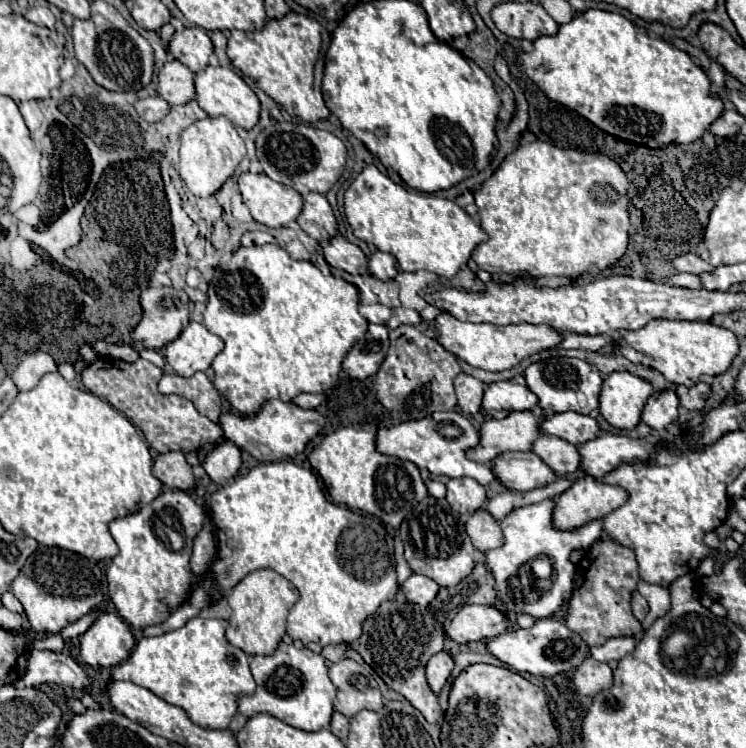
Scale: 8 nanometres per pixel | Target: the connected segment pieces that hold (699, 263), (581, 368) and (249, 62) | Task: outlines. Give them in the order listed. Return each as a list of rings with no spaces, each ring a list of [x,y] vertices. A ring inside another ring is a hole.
[[[692,252],[674,258],[674,260],[672,260],[672,266],[674,266],[678,272],[690,272],[690,274],[702,274],[702,272],[714,270],[714,266],[710,266],[708,262],[704,262],[700,256],[696,256],[696,254],[692,254]]]
[[[550,356],[546,360],[530,364],[524,372],[524,378],[528,388],[538,396],[538,406],[544,410],[546,416],[568,412],[568,410],[578,414],[590,414],[594,408],[598,408],[602,376],[598,368],[590,366],[584,360],[566,358],[566,356]]]
[[[288,12],[284,18],[268,20],[258,32],[232,30],[226,54],[230,62],[250,76],[272,100],[288,114],[306,122],[316,122],[330,116],[320,90],[314,90],[314,66],[322,48],[322,24],[310,16]]]

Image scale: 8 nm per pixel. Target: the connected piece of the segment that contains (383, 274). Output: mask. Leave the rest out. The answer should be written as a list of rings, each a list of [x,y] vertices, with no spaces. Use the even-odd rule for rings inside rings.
[[[380,250],[370,256],[368,266],[370,266],[372,274],[374,274],[376,278],[380,278],[380,280],[392,280],[392,278],[396,278],[398,272],[400,272],[396,258],[394,258],[392,254],[380,252]]]

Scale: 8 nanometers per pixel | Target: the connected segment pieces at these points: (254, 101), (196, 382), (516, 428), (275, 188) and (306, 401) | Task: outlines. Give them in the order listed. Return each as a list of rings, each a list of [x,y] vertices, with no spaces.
[[[208,66],[206,70],[198,72],[194,76],[194,80],[196,80],[196,100],[204,112],[208,112],[210,116],[226,116],[236,126],[240,126],[244,130],[252,130],[258,124],[260,100],[252,92],[252,88],[238,74],[234,74],[230,68]]]
[[[196,372],[192,378],[164,374],[158,384],[158,390],[162,394],[178,394],[178,396],[190,400],[196,406],[196,410],[202,416],[210,418],[212,422],[218,422],[218,418],[220,418],[222,398],[204,372]]]
[[[512,412],[502,420],[486,420],[480,426],[480,444],[468,450],[468,458],[474,462],[492,462],[502,452],[528,452],[534,440],[540,436],[540,424],[544,414]]]
[[[244,172],[238,178],[238,186],[252,218],[264,226],[282,228],[302,212],[302,196],[266,174]]]
[[[298,394],[298,398],[294,398],[292,402],[294,402],[296,406],[302,406],[302,408],[310,410],[310,408],[316,408],[322,400],[324,400],[322,394]]]

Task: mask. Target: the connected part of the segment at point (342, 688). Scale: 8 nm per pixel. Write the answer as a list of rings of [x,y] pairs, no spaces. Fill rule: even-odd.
[[[342,658],[340,662],[330,666],[328,676],[338,690],[334,708],[342,712],[346,718],[356,716],[364,708],[380,710],[384,706],[376,680],[356,660]]]

